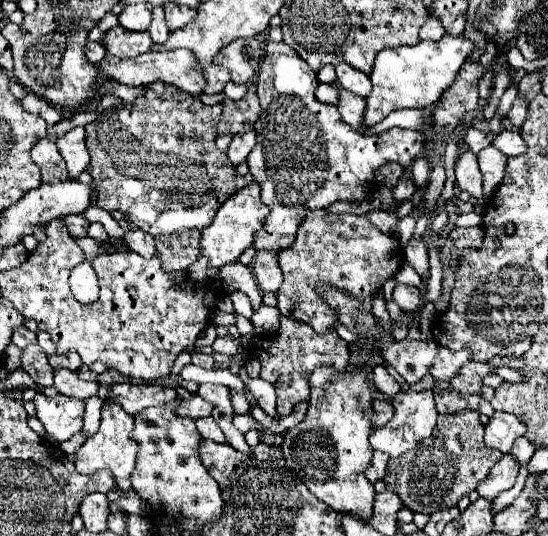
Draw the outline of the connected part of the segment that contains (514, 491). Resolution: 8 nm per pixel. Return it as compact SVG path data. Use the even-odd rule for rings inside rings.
M521 467L515 485L511 489L503 491L503 493L493 500L493 513L497 514L502 511L520 495L527 477L529 477L529 469L527 469L527 467Z

